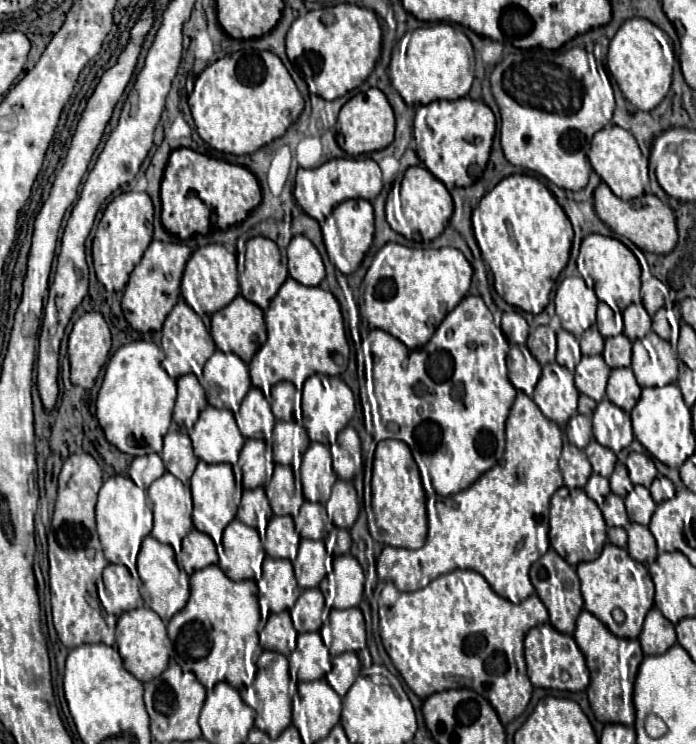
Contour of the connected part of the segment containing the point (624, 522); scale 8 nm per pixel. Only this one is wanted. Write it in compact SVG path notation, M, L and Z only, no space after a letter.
M609 493L605 499L603 517L605 517L607 527L627 527L629 525L629 517L627 517L623 499L615 493Z

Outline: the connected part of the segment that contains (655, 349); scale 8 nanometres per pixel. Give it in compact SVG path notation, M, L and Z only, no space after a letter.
M649 333L641 341L633 343L633 363L631 369L641 387L663 387L675 383L678 378L679 359L670 343L659 339L655 333Z

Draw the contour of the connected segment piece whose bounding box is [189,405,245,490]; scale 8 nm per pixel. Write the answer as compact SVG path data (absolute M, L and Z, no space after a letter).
M207 405L189 433L195 455L205 463L229 463L233 467L236 487L242 489L242 471L236 468L243 448L243 435L237 429L229 409Z

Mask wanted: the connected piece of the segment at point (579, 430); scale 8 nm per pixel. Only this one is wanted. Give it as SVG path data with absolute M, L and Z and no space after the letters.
M575 415L567 427L565 427L565 435L569 439L571 445L585 449L589 445L589 441L593 439L593 431L591 431L591 417L585 415Z

